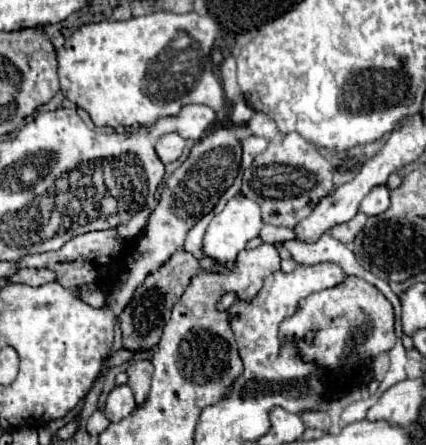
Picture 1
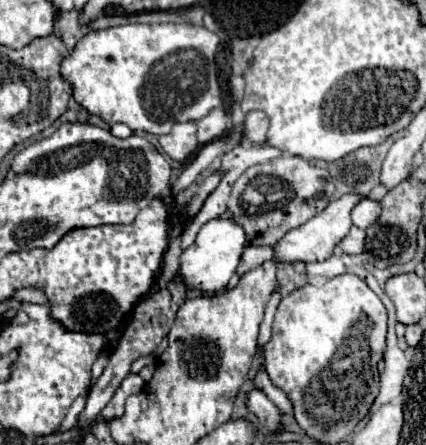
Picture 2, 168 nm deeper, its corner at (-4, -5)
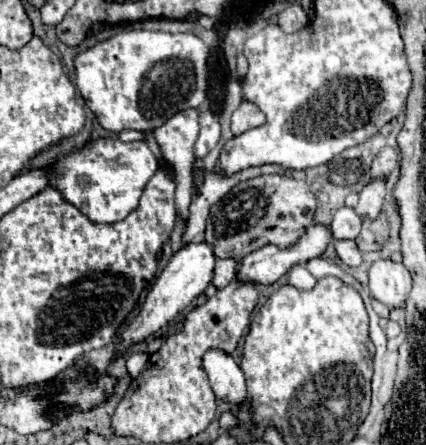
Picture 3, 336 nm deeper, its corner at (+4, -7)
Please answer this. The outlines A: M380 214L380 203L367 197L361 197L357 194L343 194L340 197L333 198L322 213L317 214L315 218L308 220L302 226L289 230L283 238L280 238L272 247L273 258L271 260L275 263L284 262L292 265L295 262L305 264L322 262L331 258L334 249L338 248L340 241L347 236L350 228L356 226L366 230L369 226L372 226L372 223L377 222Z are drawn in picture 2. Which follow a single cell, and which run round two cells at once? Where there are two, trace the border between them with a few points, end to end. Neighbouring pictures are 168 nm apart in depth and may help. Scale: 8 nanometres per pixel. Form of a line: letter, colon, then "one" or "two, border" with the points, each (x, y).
A: two, border (363, 198), (351, 208), (350, 221), (353, 225)

